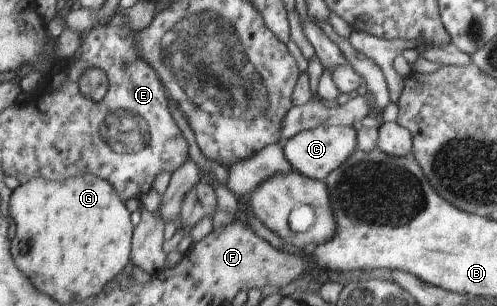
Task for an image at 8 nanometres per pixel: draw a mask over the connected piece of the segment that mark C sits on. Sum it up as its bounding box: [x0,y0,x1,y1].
[282,125,357,181]

